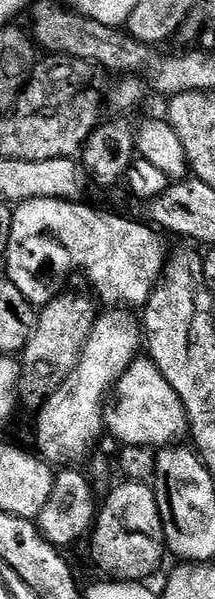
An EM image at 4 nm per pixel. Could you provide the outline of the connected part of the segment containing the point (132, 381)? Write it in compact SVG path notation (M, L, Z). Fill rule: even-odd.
M149 358L135 359L134 363L127 368L126 373L118 380L112 389L112 399L104 408L104 428L107 433L110 432L119 440L119 445L142 445L145 448L153 449L154 444L157 446L166 446L171 442L178 442L182 435L187 435L188 424L186 428L186 420L188 421L188 413L183 408L180 398L176 391L172 390L161 376L160 370L157 369L153 361Z

